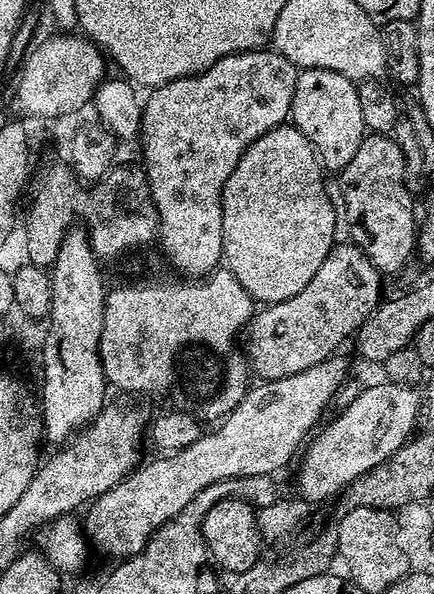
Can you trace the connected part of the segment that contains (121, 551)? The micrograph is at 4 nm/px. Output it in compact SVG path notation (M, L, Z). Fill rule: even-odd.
M333 354L318 362L318 366L302 370L302 374L290 374L290 378L265 380L257 383L257 388L256 385L249 387L240 405L219 421L218 426L213 427L216 428L213 432L205 431L193 444L179 449L175 454L161 455L161 460L152 460L149 464L141 463L125 480L91 501L86 508L88 513L85 514L84 520L82 519L82 528L90 544L108 556L116 556L115 558L137 556L148 545L148 539L165 522L174 519L182 510L182 506L186 506L186 502L190 502L190 498L198 494L198 490L219 480L231 480L237 476L276 474L279 468L284 468L291 462L296 451L301 451L302 445L321 423L320 415L327 410L328 403L331 405L335 401L337 392L348 379L347 362L340 354Z

